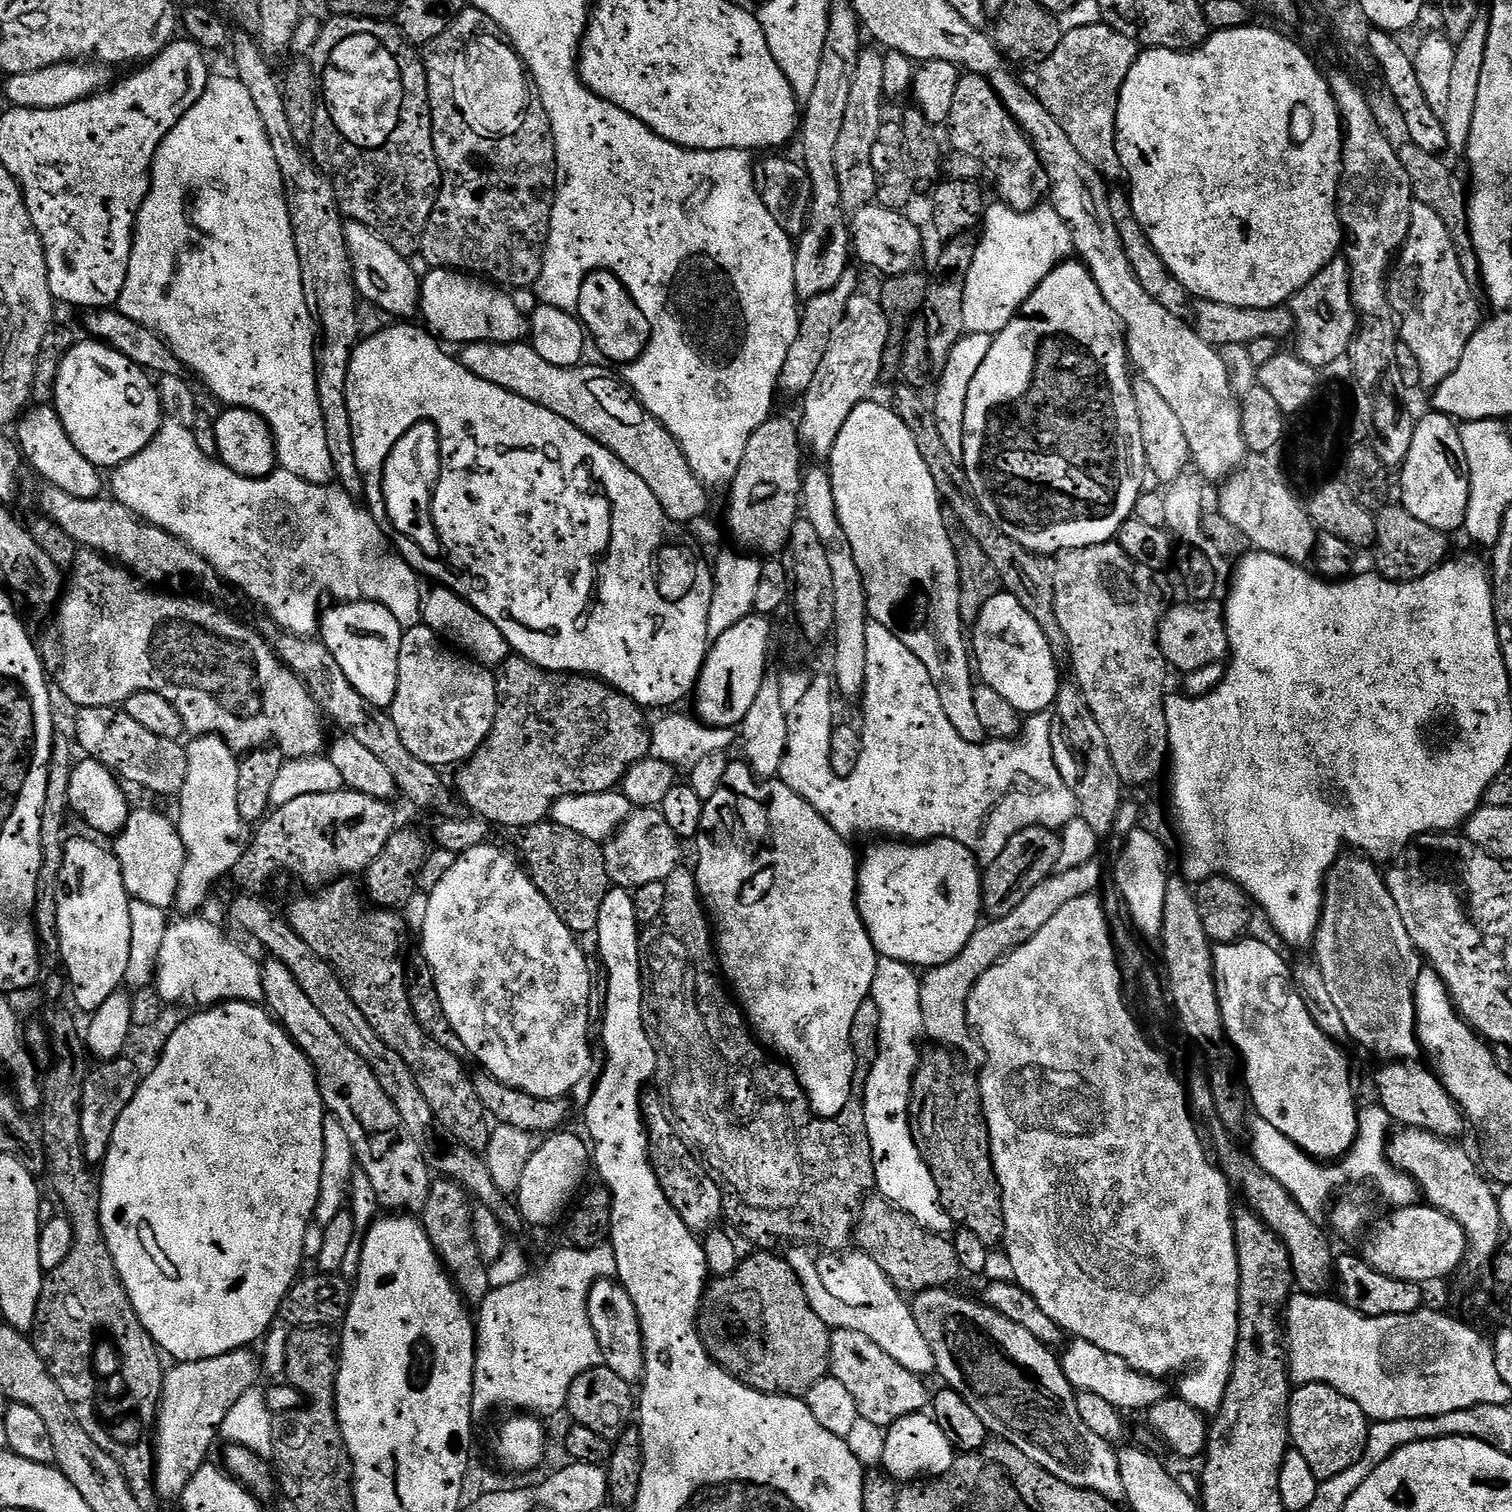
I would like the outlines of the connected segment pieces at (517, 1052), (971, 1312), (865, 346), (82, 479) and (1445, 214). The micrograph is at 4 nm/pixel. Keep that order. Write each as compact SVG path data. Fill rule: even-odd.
M491 843L479 844L478 846L474 846L474 850L466 850L457 855L454 866L451 866L450 870L443 875L442 882L439 882L438 886L434 887L434 890L428 893L429 905L427 907L426 926L422 926L422 930L418 934L418 940L420 940L421 946L424 947L424 949L422 949L424 961L427 962L430 966L430 970L434 974L438 998L442 998L442 1010L446 1014L446 1018L450 1018L450 1026L454 1026L454 1034L458 1034L458 1038L462 1038L463 1044L466 1045L468 1056L471 1057L471 1059L476 1059L477 1062L480 1063L479 1067L487 1072L489 1076L494 1077L499 1084L517 1088L539 1100L559 1100L567 1097L569 1095L567 1092L574 1091L575 1088L587 1078L588 1071L592 1068L592 1044L588 1041L588 1019L592 1016L592 972L588 969L588 960L584 957L584 952L580 949L579 942L576 941L579 940L577 933L571 932L566 926L566 922L562 922L562 918L554 910L552 903L540 893L538 886L532 881L527 871L525 871L519 863L516 865L502 849L492 847L493 845Z
M928 1288L915 1293L911 1306L914 1322L918 1322L918 1330L922 1330L922 1338L926 1338L926 1342L930 1342L930 1350L934 1350L938 1376L967 1402L978 1418L982 1418L993 1437L1018 1446L1030 1462L1042 1466L1042 1470L1054 1474L1054 1478L1070 1486L1097 1492L1107 1500L1124 1500L1117 1449L1098 1438L1098 1434L1092 1433L1086 1422L1082 1422L1082 1417L1078 1415L1076 1392L1066 1378L1057 1353L1052 1353L1055 1351L1049 1345L1043 1344L1030 1334L1030 1330L1018 1326L1018 1322L1010 1322L1010 1318L998 1314L987 1304L975 1304L964 1296L955 1296L948 1288Z
M864 295L850 298L846 314L830 338L826 358L822 358L814 382L810 382L802 397L804 421L799 421L798 427L807 451L809 448L816 456L831 457L834 442L842 432L842 426L846 426L846 418L850 418L852 411L873 395L872 387L878 384L889 324L879 299L872 297L871 300Z
M36 404L29 407L19 417L15 425L15 443L18 445L23 459L32 463L32 468L45 481L45 485L62 490L74 498L94 498L105 491L106 480L101 469L90 463L71 442L68 441L66 430L52 404Z
M1408 143L1397 149L1399 161L1410 177L1413 199L1420 204L1430 206L1438 218L1442 218L1446 230L1450 234L1450 242L1454 242L1454 250L1458 254L1458 262L1462 266L1462 275L1470 282L1472 289L1481 287L1480 263L1472 241L1472 227L1468 221L1468 190L1454 174L1453 170L1439 155L1425 152L1414 144Z

